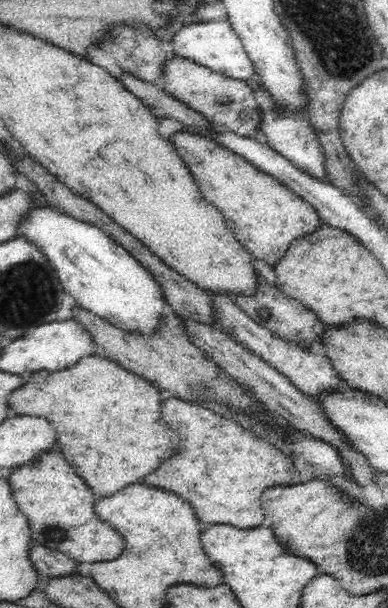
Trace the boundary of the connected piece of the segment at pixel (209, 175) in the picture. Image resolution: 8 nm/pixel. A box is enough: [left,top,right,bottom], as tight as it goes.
[169,130,322,266]

